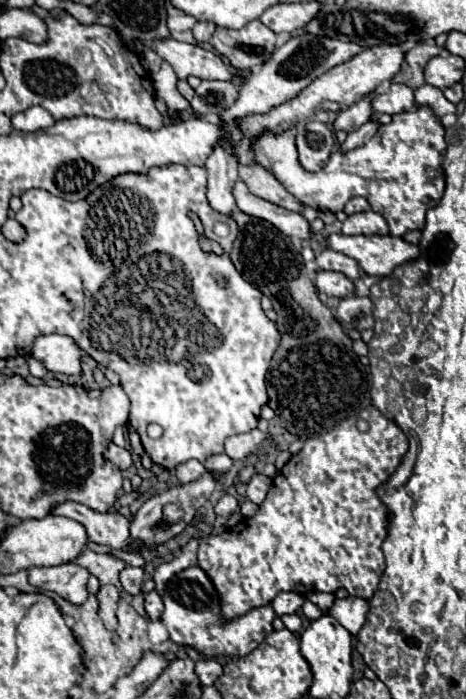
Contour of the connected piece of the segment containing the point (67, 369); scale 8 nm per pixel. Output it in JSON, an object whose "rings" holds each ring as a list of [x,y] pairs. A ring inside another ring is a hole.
{"rings":[[[39,335],[31,349],[31,357],[41,361],[51,373],[65,375],[81,373],[81,355],[77,343],[65,335]]]}

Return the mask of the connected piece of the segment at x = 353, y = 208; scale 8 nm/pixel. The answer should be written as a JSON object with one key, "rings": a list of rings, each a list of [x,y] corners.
{"rings":[[[353,197],[353,199],[349,199],[347,201],[347,205],[345,205],[345,213],[347,215],[353,215],[353,213],[361,213],[361,211],[369,211],[371,209],[371,205],[367,203],[367,199],[363,199],[363,197]]]}

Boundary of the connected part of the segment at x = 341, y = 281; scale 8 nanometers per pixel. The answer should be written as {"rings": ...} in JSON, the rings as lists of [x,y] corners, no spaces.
{"rings":[[[319,271],[315,287],[321,293],[327,293],[329,297],[349,297],[355,295],[355,285],[351,279],[343,277],[343,273],[331,273],[331,271]]]}

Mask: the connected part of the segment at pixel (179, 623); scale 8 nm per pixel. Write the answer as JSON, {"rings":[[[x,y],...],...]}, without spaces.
{"rings":[[[189,567],[177,573],[163,591],[165,611],[161,615],[161,623],[167,627],[171,641],[179,643],[179,647],[193,647],[205,657],[243,657],[249,655],[261,641],[267,637],[273,627],[273,619],[277,617],[271,605],[251,609],[243,617],[223,619],[221,615],[221,597],[215,593],[215,585],[203,569]]]}

